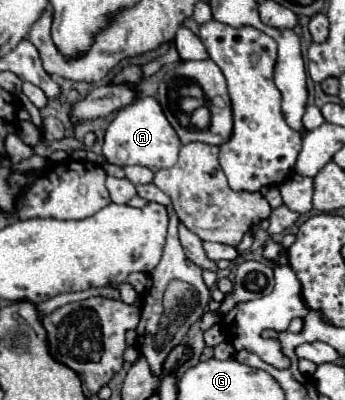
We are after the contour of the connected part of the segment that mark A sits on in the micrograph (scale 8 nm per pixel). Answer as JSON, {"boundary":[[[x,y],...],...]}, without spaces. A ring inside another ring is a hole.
{"boundary":[[[143,97],[117,111],[115,119],[109,123],[105,133],[103,157],[119,167],[143,165],[149,167],[151,171],[159,171],[177,163],[179,149],[181,141],[177,139],[173,127],[169,127],[169,121],[165,119],[159,103],[153,97]]]}

